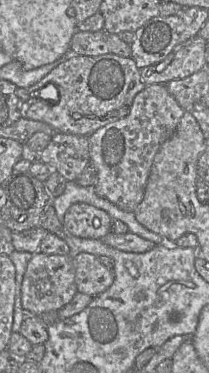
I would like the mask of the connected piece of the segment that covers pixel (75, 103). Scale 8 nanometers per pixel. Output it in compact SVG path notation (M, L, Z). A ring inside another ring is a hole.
M113 53L98 56L68 54L63 62L37 83L24 88L17 87L16 95L25 104L25 118L44 122L55 132L90 136L99 128L127 116L134 97L145 86L140 69L132 57ZM49 83L54 84L59 92L55 103L37 95L37 91Z

